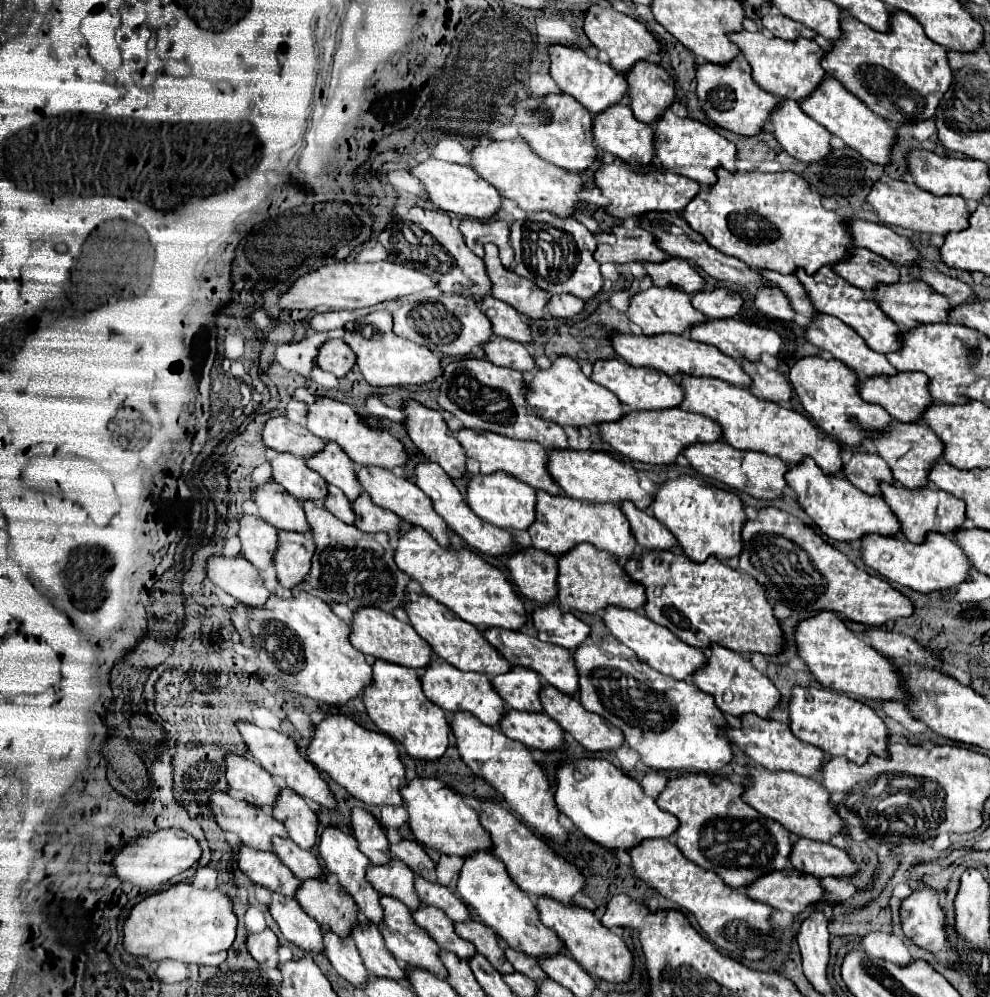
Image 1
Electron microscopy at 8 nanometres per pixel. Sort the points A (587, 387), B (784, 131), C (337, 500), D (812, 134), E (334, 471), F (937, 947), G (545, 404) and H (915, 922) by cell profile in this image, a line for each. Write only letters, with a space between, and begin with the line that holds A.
A G
B D
C
E
F H

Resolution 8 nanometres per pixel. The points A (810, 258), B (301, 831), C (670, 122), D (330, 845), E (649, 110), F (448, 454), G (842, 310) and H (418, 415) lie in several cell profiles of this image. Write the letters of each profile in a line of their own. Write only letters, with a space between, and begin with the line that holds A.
A
B
C
D
E
F H
G

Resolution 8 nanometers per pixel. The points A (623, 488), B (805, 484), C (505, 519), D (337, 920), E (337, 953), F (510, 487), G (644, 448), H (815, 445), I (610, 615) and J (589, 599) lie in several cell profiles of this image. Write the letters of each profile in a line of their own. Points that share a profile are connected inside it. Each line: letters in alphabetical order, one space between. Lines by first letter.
A
B
C F
D
E
G
H
I
J

